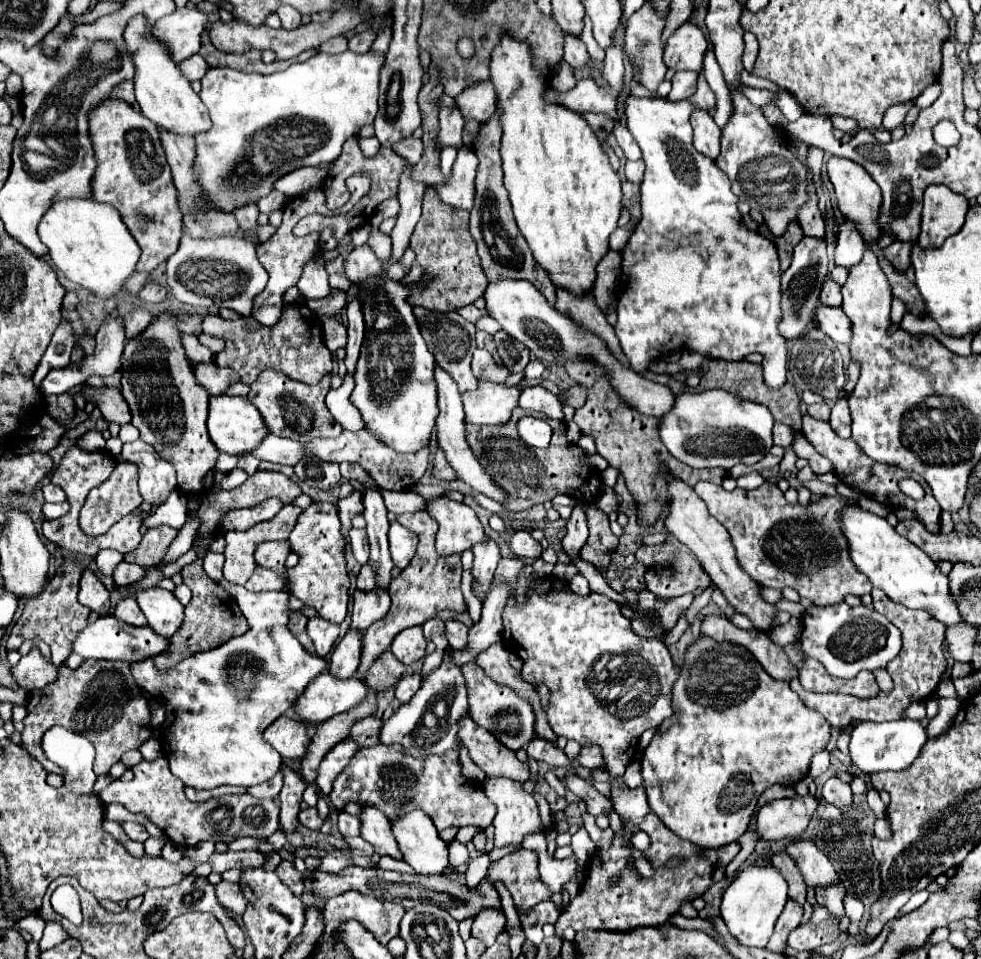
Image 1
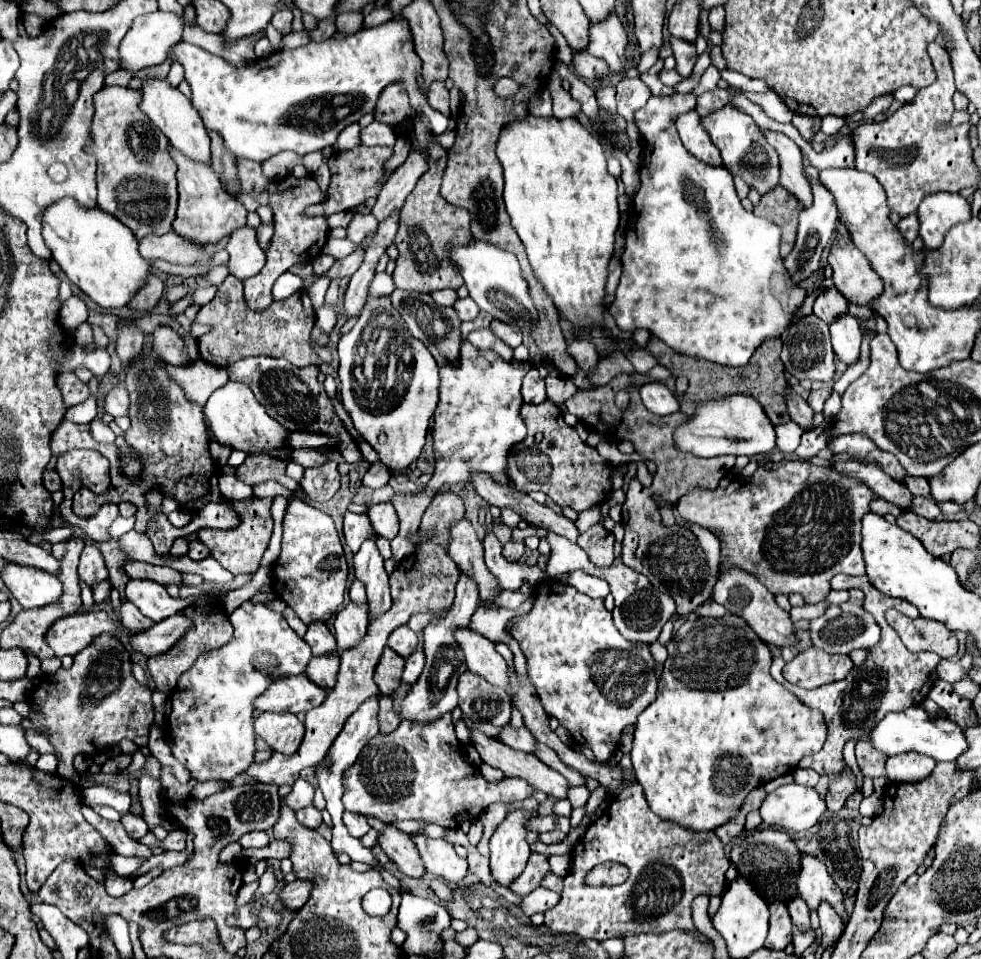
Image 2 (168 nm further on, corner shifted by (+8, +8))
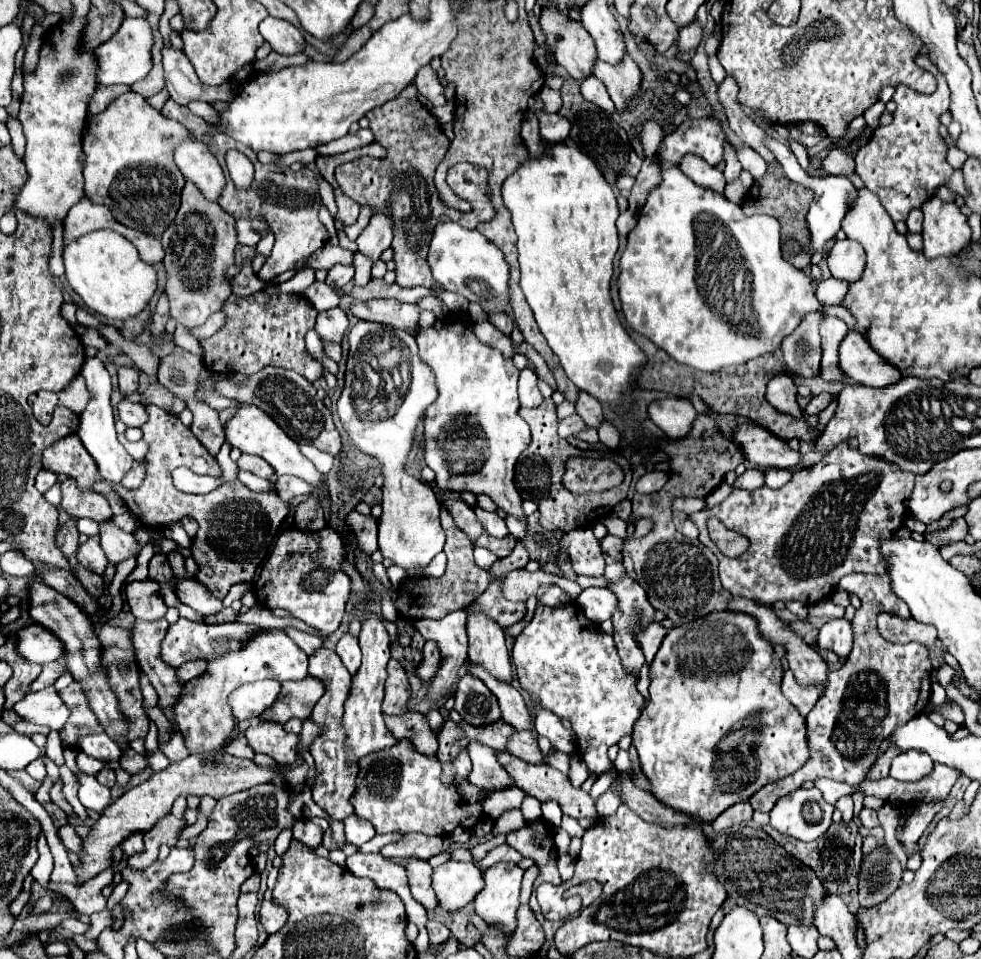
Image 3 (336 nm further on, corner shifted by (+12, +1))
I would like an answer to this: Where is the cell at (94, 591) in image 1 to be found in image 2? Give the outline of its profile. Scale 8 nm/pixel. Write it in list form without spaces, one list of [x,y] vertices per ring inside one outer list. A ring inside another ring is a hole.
[[[87,544],[81,552],[81,562],[79,562],[79,578],[87,584],[93,586],[95,582],[107,580],[107,568],[103,562],[103,556],[97,546]]]

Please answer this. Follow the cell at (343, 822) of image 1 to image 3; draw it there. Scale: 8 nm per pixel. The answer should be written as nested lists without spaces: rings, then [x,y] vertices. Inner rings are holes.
[[[355,815],[345,819],[345,839],[347,839],[347,843],[361,847],[369,839],[373,839],[373,835],[375,835],[375,827],[371,827],[371,823],[367,823],[367,821],[363,821]]]

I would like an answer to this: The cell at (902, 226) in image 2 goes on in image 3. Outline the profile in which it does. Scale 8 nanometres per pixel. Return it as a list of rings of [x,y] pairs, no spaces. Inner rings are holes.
[[[913,209],[907,217],[907,227],[911,233],[921,233],[921,221],[923,221],[923,215],[921,215],[921,209]]]

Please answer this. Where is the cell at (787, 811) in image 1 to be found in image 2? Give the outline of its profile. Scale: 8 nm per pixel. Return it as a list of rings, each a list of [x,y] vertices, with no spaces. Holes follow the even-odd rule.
[[[801,784],[781,786],[767,794],[761,804],[761,818],[777,830],[809,830],[825,812],[825,802],[815,788]]]

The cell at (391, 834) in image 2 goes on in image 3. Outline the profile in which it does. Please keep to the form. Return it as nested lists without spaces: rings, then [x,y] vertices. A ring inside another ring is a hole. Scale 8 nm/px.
[[[411,857],[407,865],[407,873],[409,873],[409,887],[413,893],[413,899],[419,901],[427,911],[433,911],[437,907],[437,897],[431,887],[433,867],[423,859]]]

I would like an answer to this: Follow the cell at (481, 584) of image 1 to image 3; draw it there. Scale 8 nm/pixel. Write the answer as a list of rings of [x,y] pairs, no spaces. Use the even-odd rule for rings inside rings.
[[[463,609],[453,611],[451,615],[445,615],[443,619],[437,619],[437,621],[435,619],[417,621],[417,631],[425,639],[435,639],[443,655],[443,663],[429,687],[431,699],[445,699],[451,693],[459,667],[467,659],[465,621],[467,621],[467,613]]]

